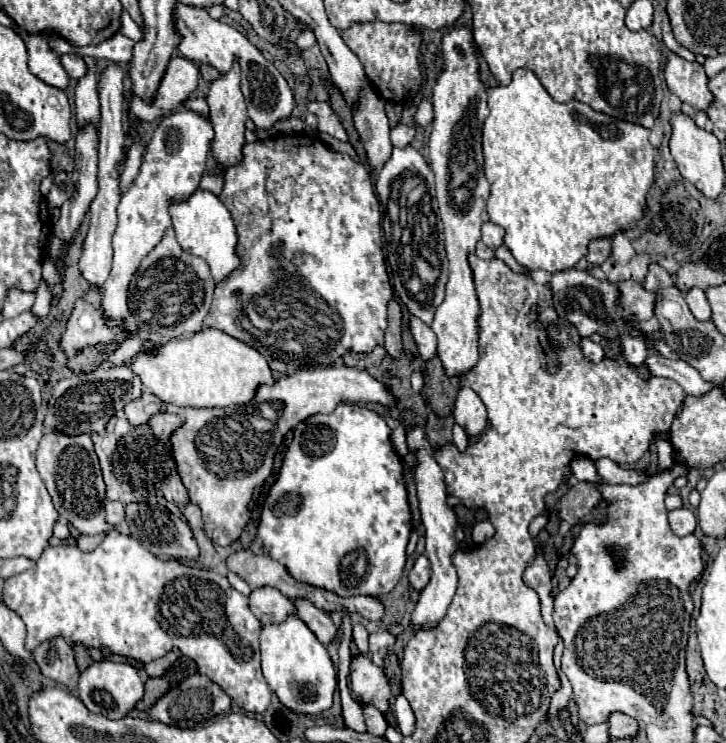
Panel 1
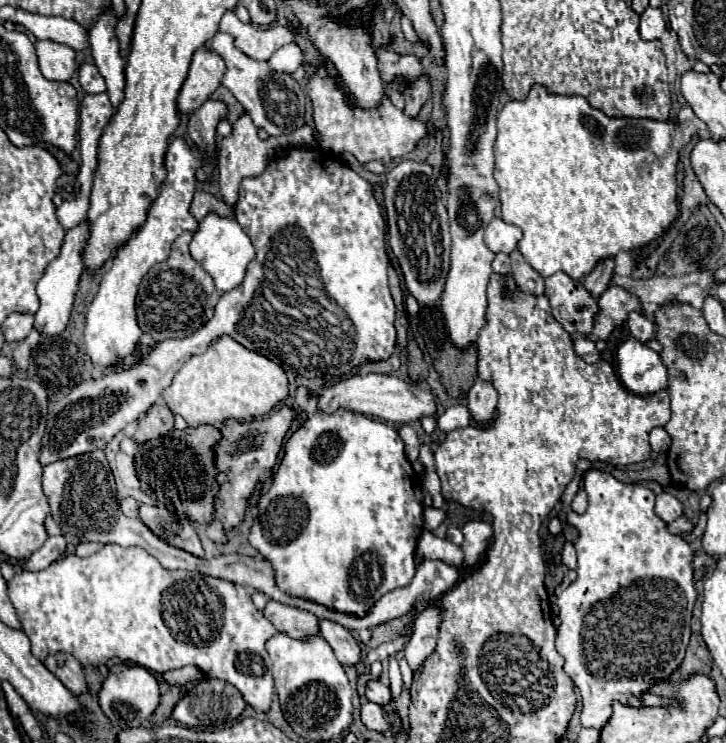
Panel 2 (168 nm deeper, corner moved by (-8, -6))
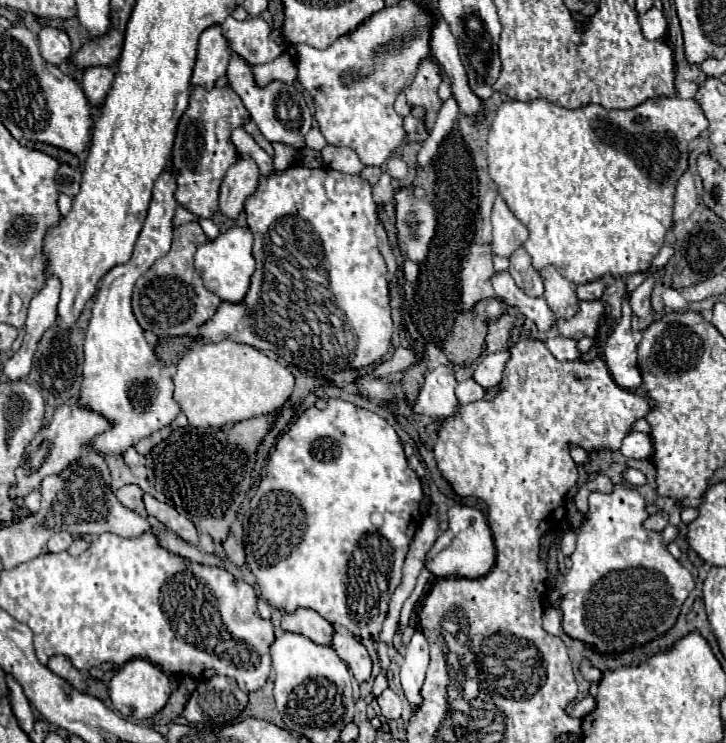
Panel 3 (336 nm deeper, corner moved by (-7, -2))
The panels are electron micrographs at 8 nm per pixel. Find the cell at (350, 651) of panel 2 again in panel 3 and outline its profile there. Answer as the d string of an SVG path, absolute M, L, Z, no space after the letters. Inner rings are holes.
M336 629L332 637L332 647L336 649L338 657L348 665L348 669L354 673L358 683L370 677L370 671L372 671L370 655L366 647L352 633L344 629Z

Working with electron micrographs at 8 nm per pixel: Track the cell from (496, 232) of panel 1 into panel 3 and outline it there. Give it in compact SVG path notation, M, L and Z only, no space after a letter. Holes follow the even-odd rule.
M498 195L492 207L492 251L510 257L528 239L528 229L512 215L504 199Z

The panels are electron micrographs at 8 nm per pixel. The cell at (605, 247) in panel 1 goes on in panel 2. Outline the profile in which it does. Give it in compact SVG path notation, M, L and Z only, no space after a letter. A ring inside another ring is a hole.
M605 259L601 261L585 279L583 279L583 287L587 287L587 291L591 291L591 295L599 297L611 283L611 275L613 275L613 259Z

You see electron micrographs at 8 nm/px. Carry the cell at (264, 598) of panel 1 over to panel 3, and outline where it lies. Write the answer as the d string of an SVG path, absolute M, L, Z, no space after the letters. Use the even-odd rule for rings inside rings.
M296 609L294 613L282 613L280 625L284 631L300 633L314 643L330 645L332 643L332 625L312 609Z

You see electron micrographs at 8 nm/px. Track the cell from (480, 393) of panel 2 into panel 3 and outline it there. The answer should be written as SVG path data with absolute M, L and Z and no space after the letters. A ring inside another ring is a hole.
M500 351L500 353L492 353L492 355L486 355L474 369L474 381L484 387L484 389L492 389L500 383L502 379L502 371L504 371L504 363L508 359L508 353L506 351Z

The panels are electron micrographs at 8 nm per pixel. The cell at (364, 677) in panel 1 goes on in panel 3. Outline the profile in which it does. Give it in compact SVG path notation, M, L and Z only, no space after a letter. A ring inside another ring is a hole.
M392 689L382 691L382 695L378 695L376 701L378 701L378 705L382 709L382 715L386 719L398 719L400 717L400 713L402 713L402 701L400 701L400 697Z

